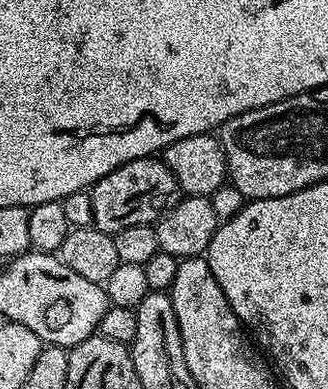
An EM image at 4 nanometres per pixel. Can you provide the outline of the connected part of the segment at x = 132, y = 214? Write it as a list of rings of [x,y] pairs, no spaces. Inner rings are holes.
[[[154,156],[128,162],[100,178],[89,189],[93,227],[102,232],[115,233],[128,226],[153,225],[176,203],[180,189],[165,163]]]

